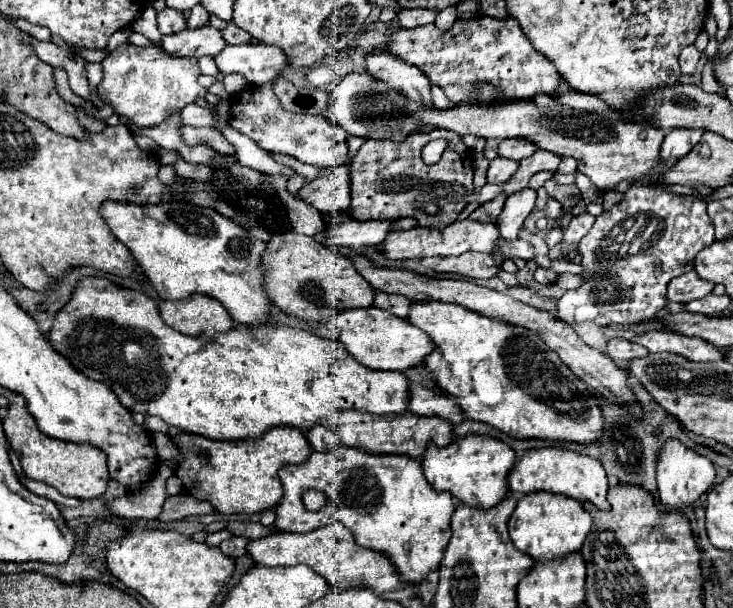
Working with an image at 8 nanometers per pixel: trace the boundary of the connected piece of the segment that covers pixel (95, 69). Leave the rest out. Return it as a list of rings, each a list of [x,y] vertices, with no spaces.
[[[86,64],[86,70],[88,70],[90,88],[94,90],[100,84],[100,80],[102,80],[102,66],[100,64]]]

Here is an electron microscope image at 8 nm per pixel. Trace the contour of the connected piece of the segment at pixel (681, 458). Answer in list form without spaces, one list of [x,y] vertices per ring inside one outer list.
[[[668,438],[660,446],[656,456],[656,484],[658,484],[658,498],[662,506],[682,508],[686,504],[696,502],[706,490],[710,490],[714,478],[716,478],[714,464],[708,458],[686,448],[678,438]]]

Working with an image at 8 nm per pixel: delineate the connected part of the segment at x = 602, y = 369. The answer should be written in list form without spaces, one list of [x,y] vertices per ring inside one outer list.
[[[340,250],[346,258],[350,258],[350,262],[354,264],[354,268],[358,270],[360,276],[364,276],[364,280],[374,288],[374,290],[382,290],[382,292],[390,292],[390,294],[402,294],[412,302],[418,300],[440,300],[440,302],[454,302],[460,306],[466,306],[478,314],[490,316],[490,318],[500,318],[504,322],[516,324],[516,326],[524,326],[526,330],[534,332],[536,336],[540,336],[550,350],[554,350],[556,354],[560,354],[562,362],[596,394],[618,402],[618,404],[636,404],[634,394],[628,390],[626,386],[626,376],[620,372],[620,368],[612,362],[610,356],[590,348],[576,332],[570,324],[554,318],[552,314],[546,314],[544,310],[526,306],[518,300],[512,300],[504,294],[498,294],[494,290],[486,290],[482,286],[476,286],[474,282],[468,280],[446,280],[446,278],[428,278],[410,270],[402,270],[402,268],[384,268],[384,266],[376,266],[368,256],[354,252],[354,250]]]

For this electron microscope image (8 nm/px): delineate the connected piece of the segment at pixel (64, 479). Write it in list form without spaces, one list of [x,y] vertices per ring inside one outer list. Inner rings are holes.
[[[16,396],[14,402],[8,406],[8,412],[4,416],[4,434],[20,458],[22,470],[30,480],[46,482],[54,486],[64,496],[74,498],[98,498],[104,494],[108,486],[108,468],[106,468],[106,454],[98,446],[90,444],[76,444],[76,442],[64,442],[46,436],[36,426],[36,420],[30,416],[26,400],[22,396]]]

